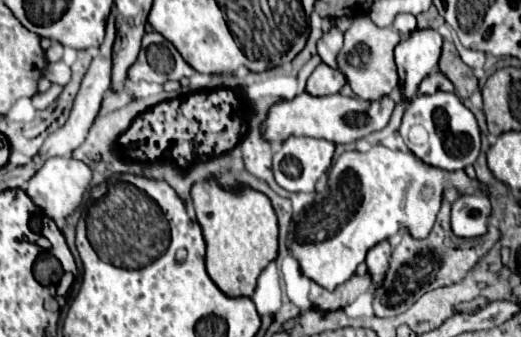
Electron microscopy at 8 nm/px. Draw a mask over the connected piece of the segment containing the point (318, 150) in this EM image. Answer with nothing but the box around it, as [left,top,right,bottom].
[273,136,335,192]

